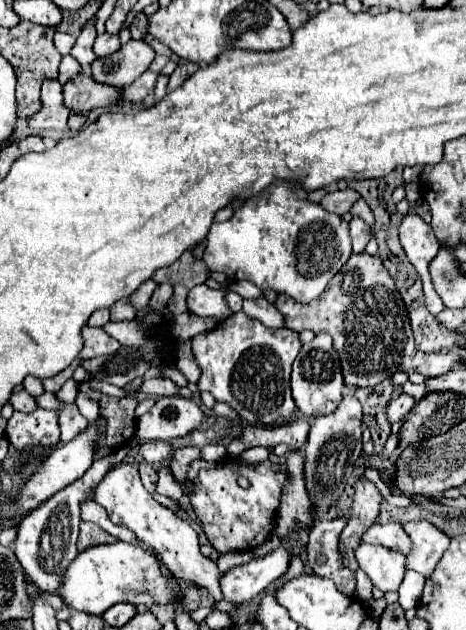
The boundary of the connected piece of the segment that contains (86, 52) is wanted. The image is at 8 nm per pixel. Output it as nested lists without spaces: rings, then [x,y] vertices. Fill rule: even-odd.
[[[91,23],[91,25],[87,25],[87,27],[81,31],[81,35],[77,37],[77,43],[75,43],[73,49],[71,49],[71,55],[73,55],[73,57],[81,63],[81,67],[85,67],[85,69],[89,69],[91,63],[97,59],[97,55],[93,53],[95,37],[97,37],[95,25]]]

